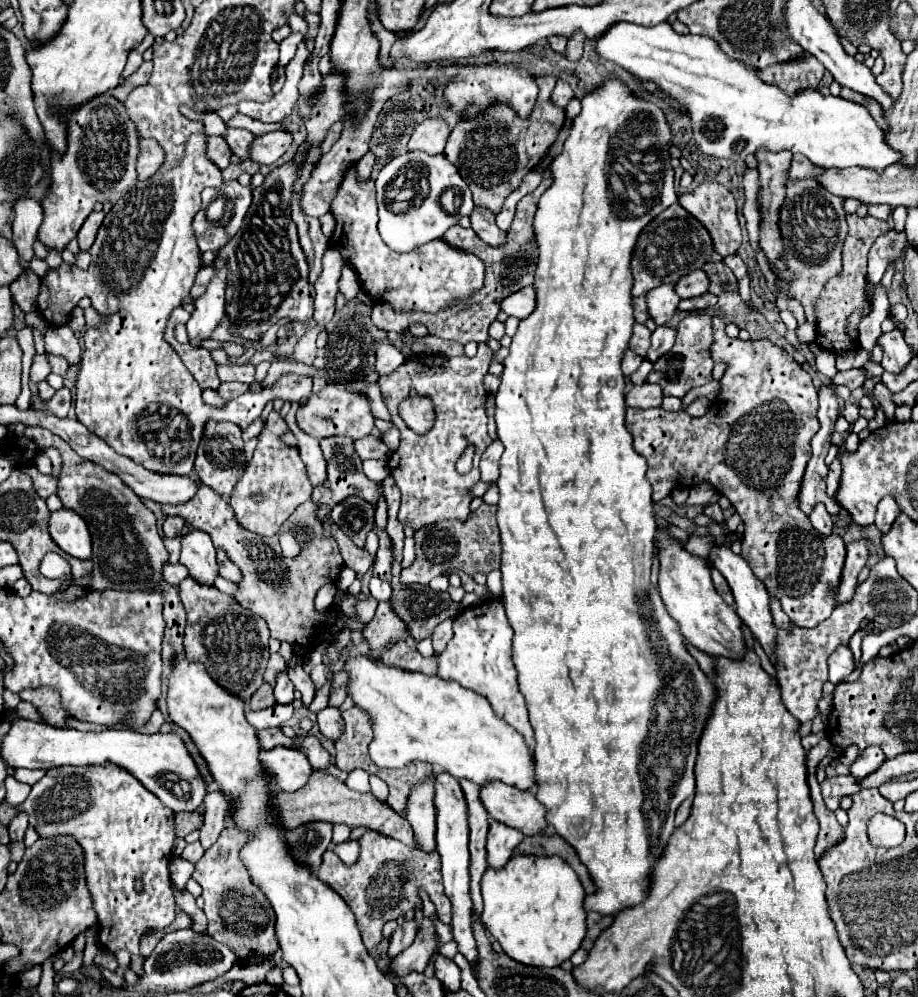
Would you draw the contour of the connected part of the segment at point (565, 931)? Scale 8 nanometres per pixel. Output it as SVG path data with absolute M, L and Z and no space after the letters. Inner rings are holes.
M514 854L506 868L486 868L480 888L484 898L482 922L510 958L554 968L580 948L586 934L586 912L582 908L586 892L576 872L560 856Z

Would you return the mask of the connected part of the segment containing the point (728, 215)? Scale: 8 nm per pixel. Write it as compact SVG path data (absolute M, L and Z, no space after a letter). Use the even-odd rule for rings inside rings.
M702 182L694 192L680 194L678 204L682 208L686 208L692 216L696 216L708 228L708 232L712 234L716 252L720 252L722 256L736 254L736 250L742 242L742 234L740 234L738 216L736 216L736 200L734 200L732 192L726 186L722 186L718 182Z

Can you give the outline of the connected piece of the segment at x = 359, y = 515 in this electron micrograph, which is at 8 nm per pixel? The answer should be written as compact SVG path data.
M350 496L350 500L342 500L342 504L332 508L334 522L360 548L366 542L366 534L374 530L374 514L374 504L366 504L360 496Z

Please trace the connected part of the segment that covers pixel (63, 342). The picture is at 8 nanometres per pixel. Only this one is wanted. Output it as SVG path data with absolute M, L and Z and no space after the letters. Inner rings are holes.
M54 326L54 328L48 328L46 336L46 352L52 352L52 354L60 354L64 356L70 366L76 366L80 362L80 344L76 340L76 336L72 336L72 330L70 326Z

